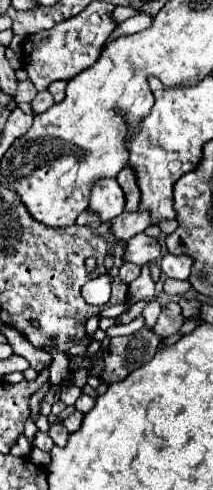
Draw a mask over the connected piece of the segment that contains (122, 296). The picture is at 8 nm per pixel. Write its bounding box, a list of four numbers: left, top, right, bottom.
[109,282,127,306]

